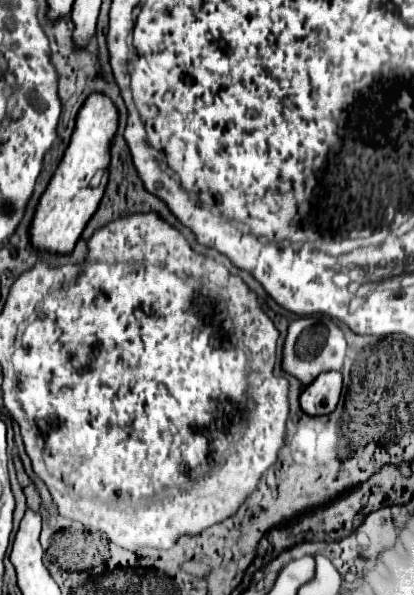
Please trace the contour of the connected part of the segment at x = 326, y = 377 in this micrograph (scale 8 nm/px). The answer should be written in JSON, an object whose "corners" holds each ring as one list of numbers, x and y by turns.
{"corners":[[342,371,318,375,300,395,300,407,308,415,328,415,336,409,342,393]]}

